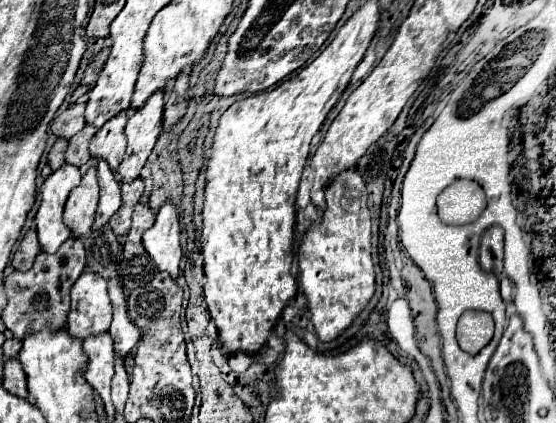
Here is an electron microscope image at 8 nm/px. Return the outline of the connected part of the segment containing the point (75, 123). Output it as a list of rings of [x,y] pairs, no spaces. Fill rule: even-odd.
[[[73,103],[69,109],[65,109],[53,123],[51,123],[51,131],[57,137],[63,139],[71,139],[73,135],[77,135],[81,129],[85,127],[85,105]]]

